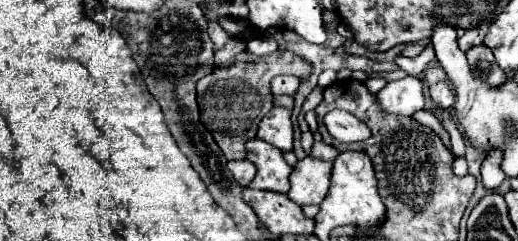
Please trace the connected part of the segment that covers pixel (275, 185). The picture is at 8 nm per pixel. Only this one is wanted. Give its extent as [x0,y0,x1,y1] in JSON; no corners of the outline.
[246,136,292,194]

